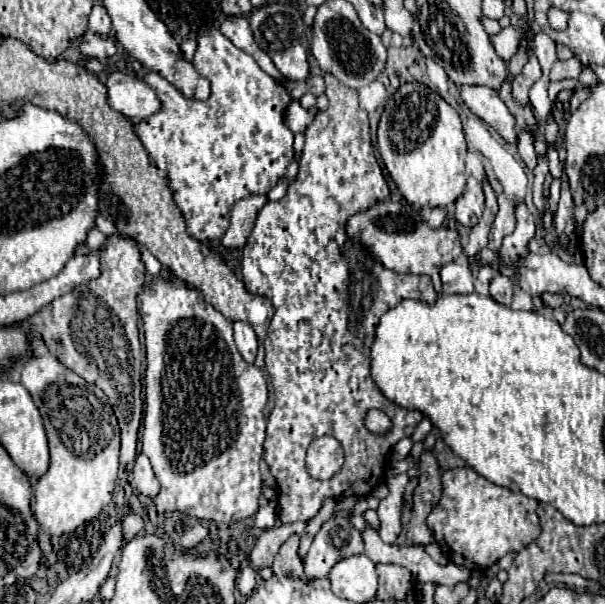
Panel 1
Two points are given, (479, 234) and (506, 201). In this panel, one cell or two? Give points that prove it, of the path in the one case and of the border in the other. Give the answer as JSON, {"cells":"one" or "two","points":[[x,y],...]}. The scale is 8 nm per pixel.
{"cells":"two","points":[[487,247],[489,242],[489,233],[492,224],[494,223],[496,214],[499,210],[497,195]]}

